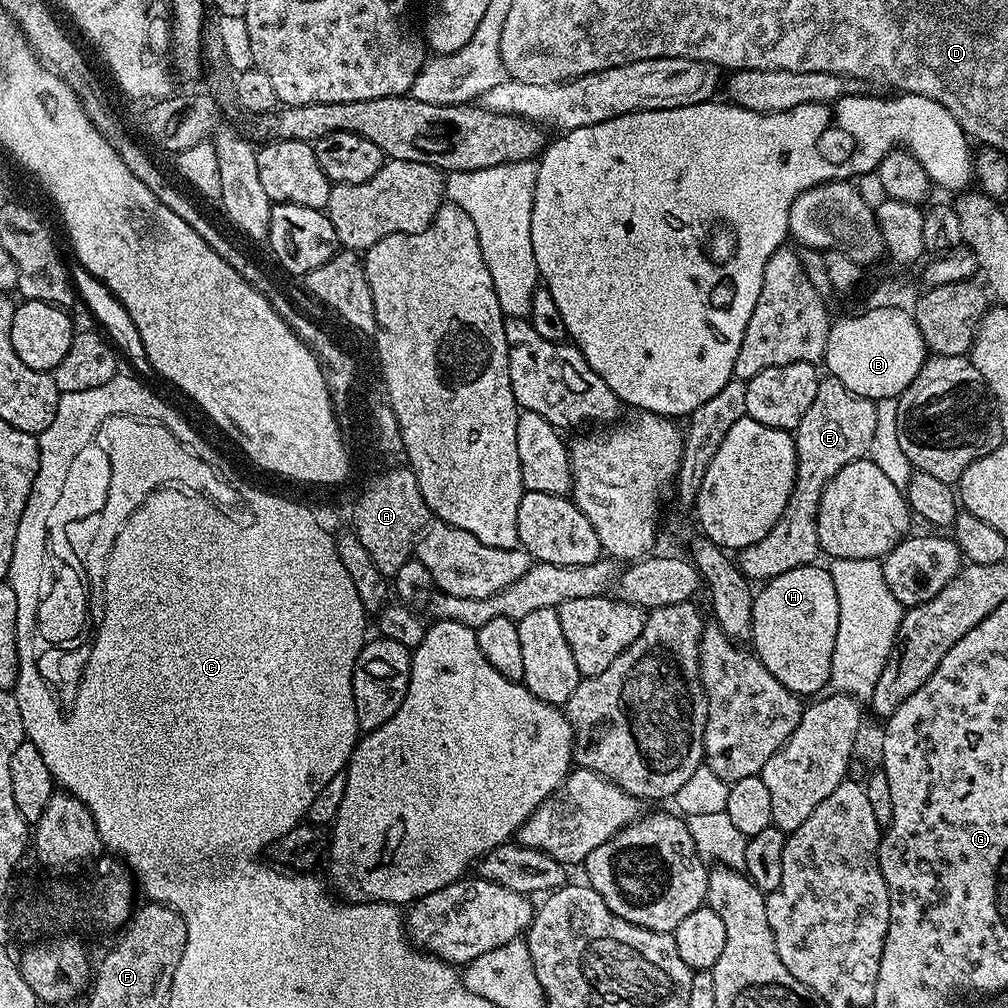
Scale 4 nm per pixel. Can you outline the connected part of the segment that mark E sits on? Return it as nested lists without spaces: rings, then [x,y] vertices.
[[[832,375],[821,379],[818,394],[814,394],[814,402],[810,402],[810,410],[806,410],[802,422],[798,422],[794,429],[796,477],[786,510],[766,538],[758,538],[758,542],[739,549],[738,567],[749,582],[767,582],[778,574],[786,574],[786,570],[817,563],[821,555],[818,506],[822,502],[822,490],[832,481],[834,474],[842,470],[842,466],[850,466],[850,462],[867,457],[870,442],[874,439],[875,423],[878,422],[876,403],[851,393]]]

